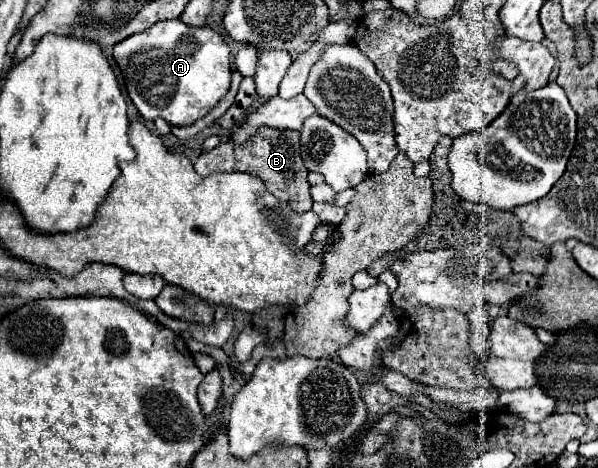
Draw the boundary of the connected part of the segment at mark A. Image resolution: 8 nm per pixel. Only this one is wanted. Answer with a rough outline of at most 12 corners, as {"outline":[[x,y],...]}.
{"outline":[[163,20],[113,48],[143,120],[191,126],[229,92],[219,32]]}

